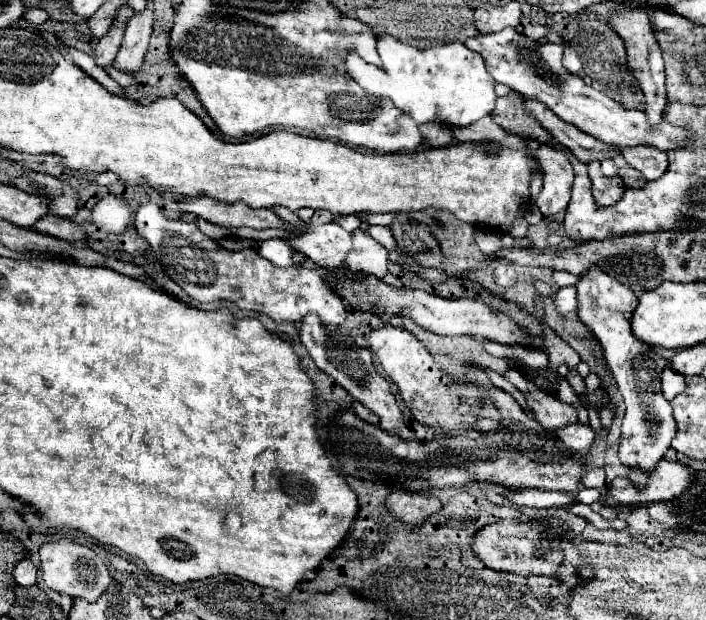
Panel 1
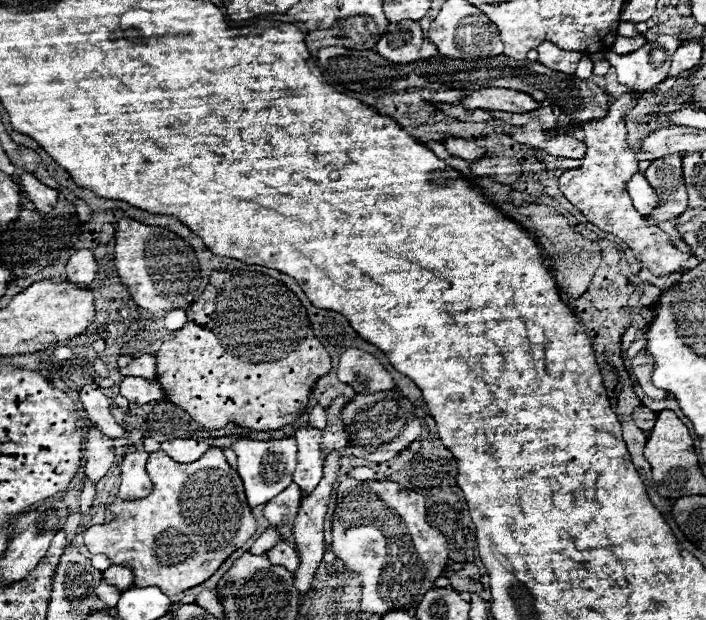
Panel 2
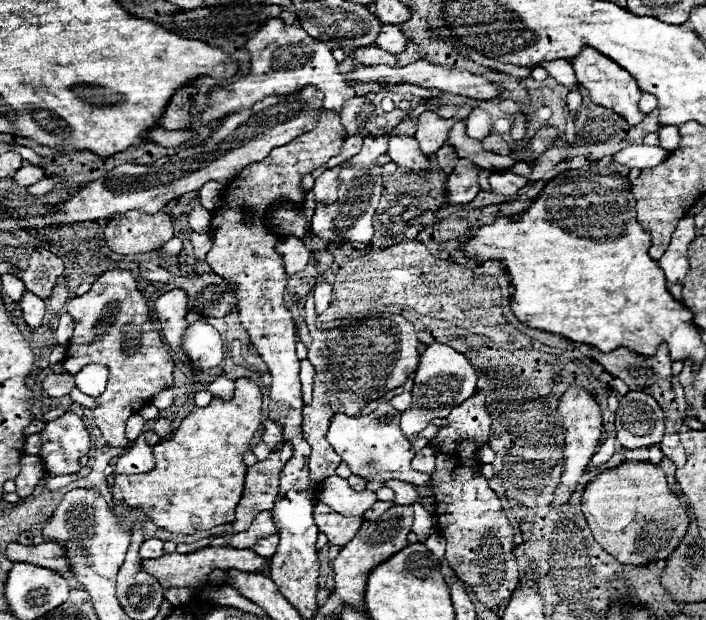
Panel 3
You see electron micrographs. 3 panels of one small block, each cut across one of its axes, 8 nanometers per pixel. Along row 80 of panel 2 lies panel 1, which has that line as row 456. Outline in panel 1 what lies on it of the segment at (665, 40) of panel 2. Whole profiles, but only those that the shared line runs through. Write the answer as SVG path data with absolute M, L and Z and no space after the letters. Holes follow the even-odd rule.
M592 266L588 274L578 282L578 318L590 328L604 350L608 368L616 380L616 386L624 398L626 414L622 422L622 442L618 456L626 466L638 466L646 472L652 472L664 453L670 448L676 434L676 420L672 416L670 402L662 396L660 374L668 364L662 354L652 352L652 346L632 336L630 318L636 310L636 294L604 274L600 268Z

